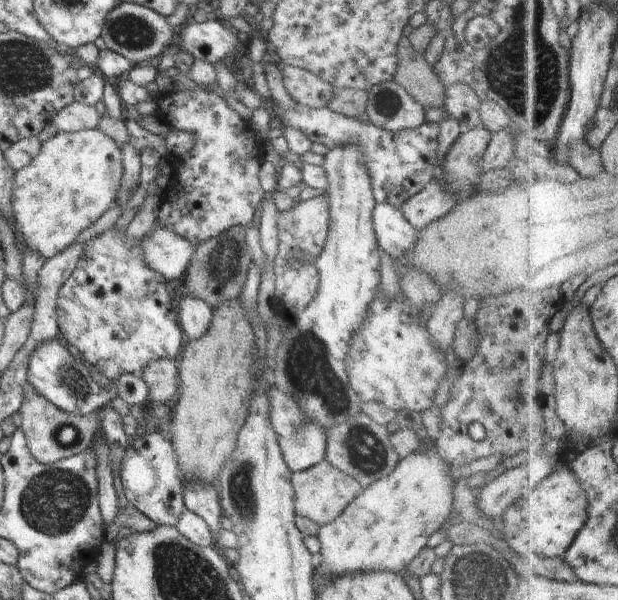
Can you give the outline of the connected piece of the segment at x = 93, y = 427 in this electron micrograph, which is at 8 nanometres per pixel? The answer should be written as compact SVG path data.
M33 391L32 397L20 408L22 431L29 452L41 464L49 466L54 462L78 455L92 446L94 434L100 426L100 410L88 415L74 415L58 409L51 401Z

